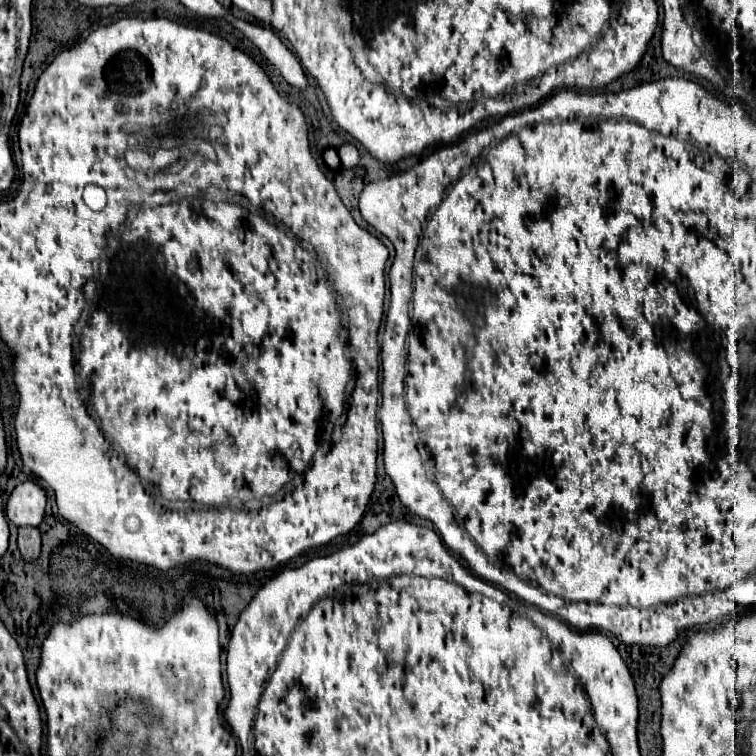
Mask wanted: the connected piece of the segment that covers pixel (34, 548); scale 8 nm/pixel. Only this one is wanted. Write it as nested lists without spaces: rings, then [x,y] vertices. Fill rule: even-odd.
[[[36,527],[18,529],[18,549],[26,561],[40,557],[40,531]]]

